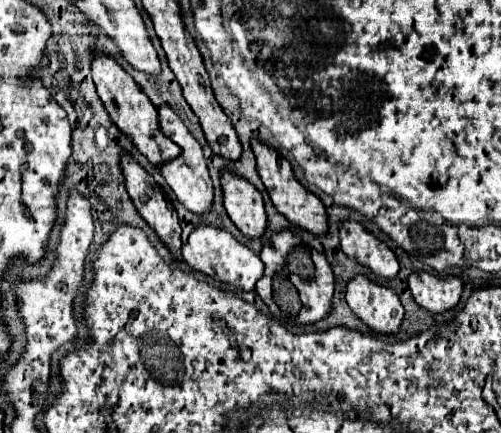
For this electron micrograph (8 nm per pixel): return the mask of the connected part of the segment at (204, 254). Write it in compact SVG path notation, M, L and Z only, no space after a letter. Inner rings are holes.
M200 225L190 233L188 241L182 247L182 257L192 269L202 271L214 281L232 285L234 289L240 289L240 291L254 291L256 281L264 275L264 263L254 251L238 243L228 231L216 229L212 225Z

